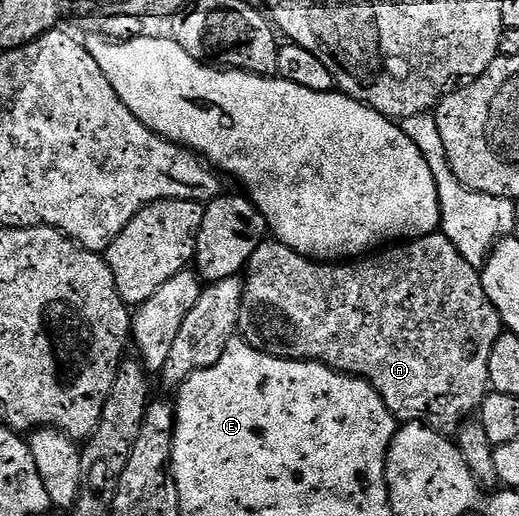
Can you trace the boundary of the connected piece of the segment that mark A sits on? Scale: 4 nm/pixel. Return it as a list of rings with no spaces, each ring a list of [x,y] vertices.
[[[442,233],[424,235],[421,239],[410,239],[389,247],[392,247],[389,251],[381,250],[376,253],[381,255],[373,254],[359,261],[322,263],[294,253],[285,243],[260,243],[242,275],[244,299],[240,302],[239,334],[244,342],[267,355],[279,359],[308,359],[312,363],[325,363],[330,369],[341,371],[344,375],[365,379],[382,397],[386,409],[390,409],[397,420],[423,421],[426,426],[433,427],[438,432],[455,432],[466,417],[479,412],[480,403],[490,390],[490,353],[502,332],[498,309],[494,309],[490,297],[486,297],[486,289],[482,289],[480,271],[472,267],[470,261],[466,261],[466,257],[462,257],[462,253],[458,253],[458,249],[454,249],[454,245],[450,245],[450,241]]]

